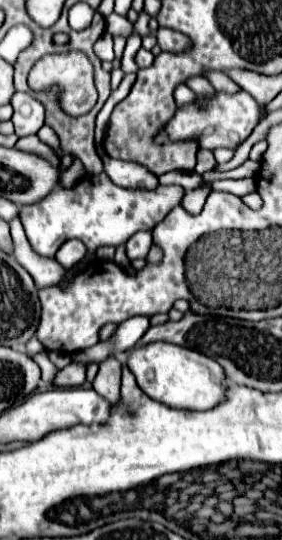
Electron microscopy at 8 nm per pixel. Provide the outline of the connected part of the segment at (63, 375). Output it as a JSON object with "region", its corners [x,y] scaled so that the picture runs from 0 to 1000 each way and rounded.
{"region":[[[248,672],[241,680],[213,683],[184,706],[184,713],[199,717],[277,717],[298,713],[305,706],[305,680],[277,676],[277,672]]]}

